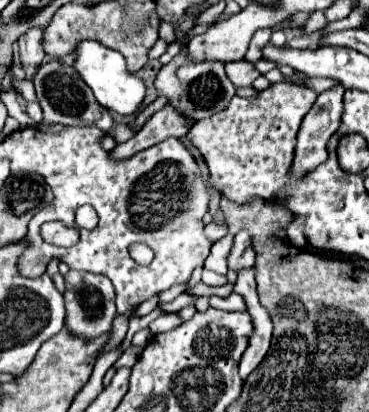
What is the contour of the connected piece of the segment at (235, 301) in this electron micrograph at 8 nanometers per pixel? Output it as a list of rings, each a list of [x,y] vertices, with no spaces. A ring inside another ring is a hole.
[[[232,292],[230,296],[226,298],[220,298],[220,296],[210,296],[208,298],[208,304],[214,306],[214,308],[222,308],[222,310],[236,310],[236,312],[246,312],[246,302],[240,294]]]

